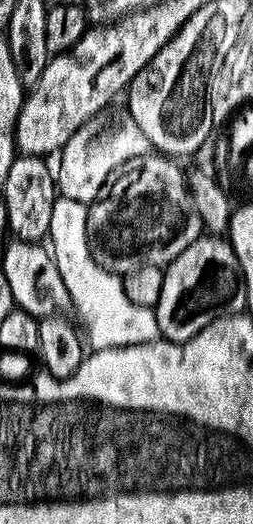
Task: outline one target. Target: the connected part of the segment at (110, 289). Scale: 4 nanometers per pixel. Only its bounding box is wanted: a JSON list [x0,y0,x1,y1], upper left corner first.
[48,198,160,350]

